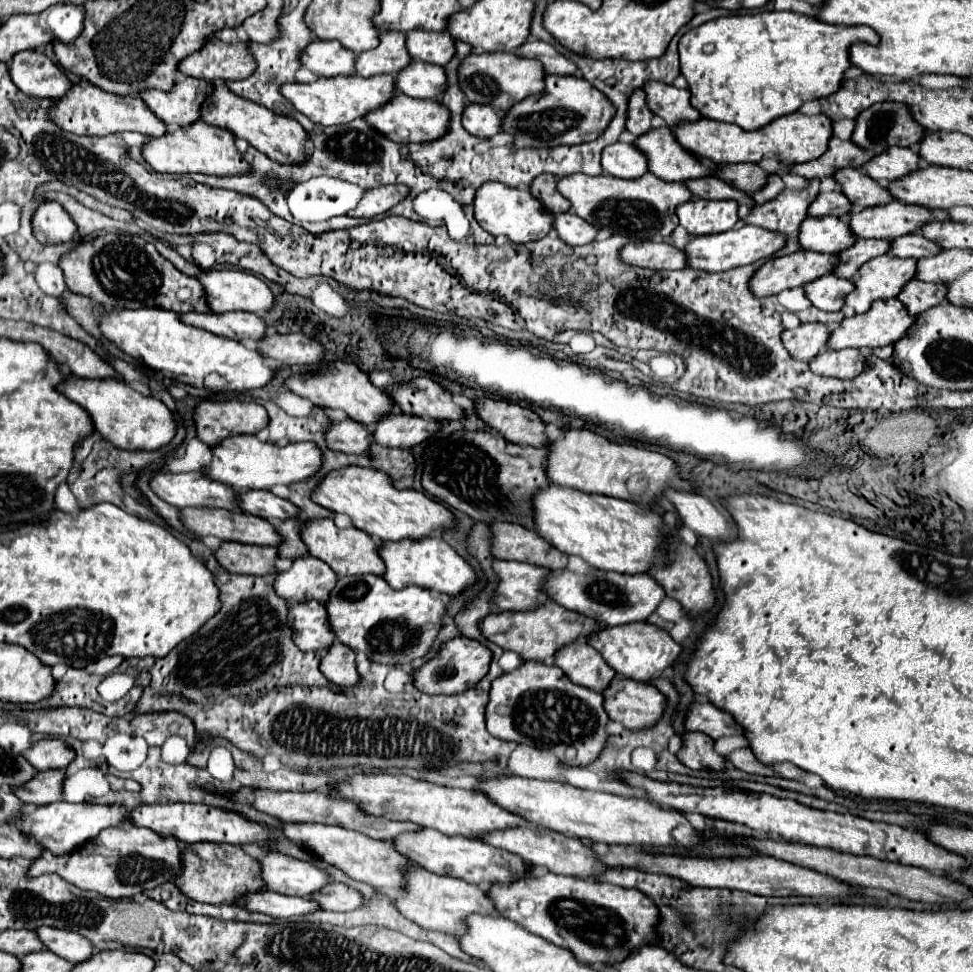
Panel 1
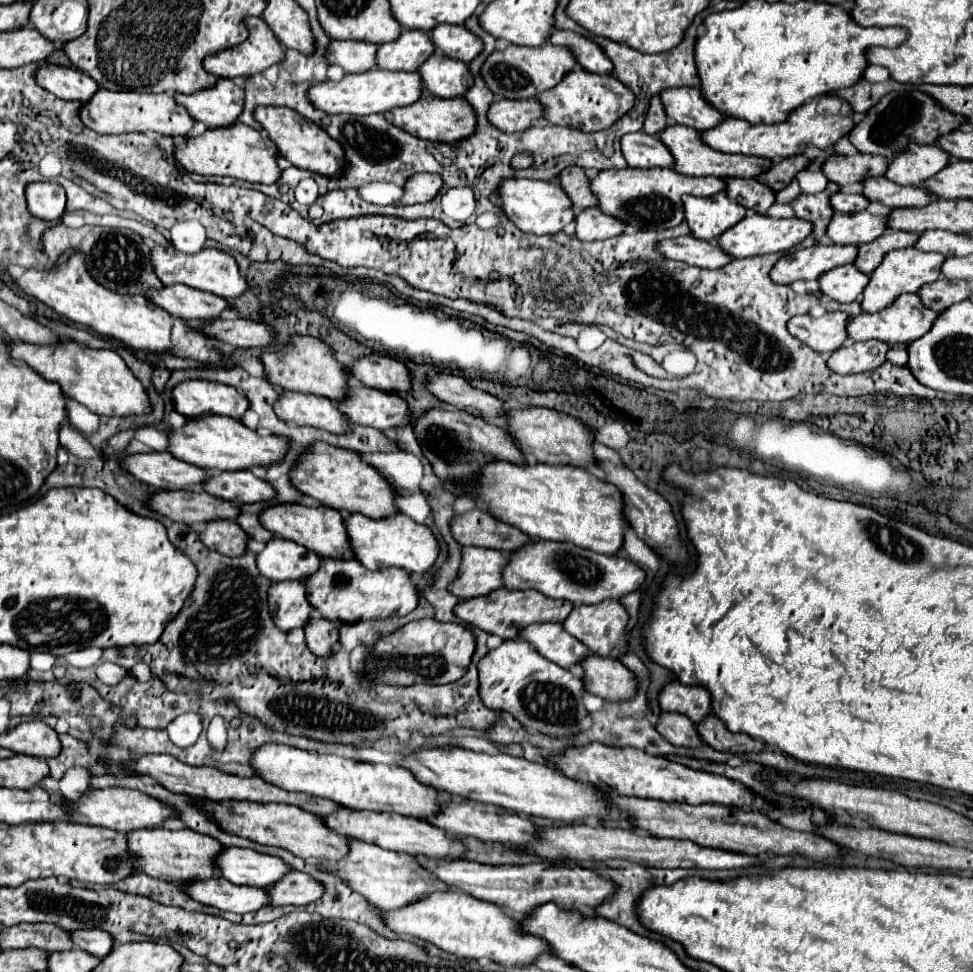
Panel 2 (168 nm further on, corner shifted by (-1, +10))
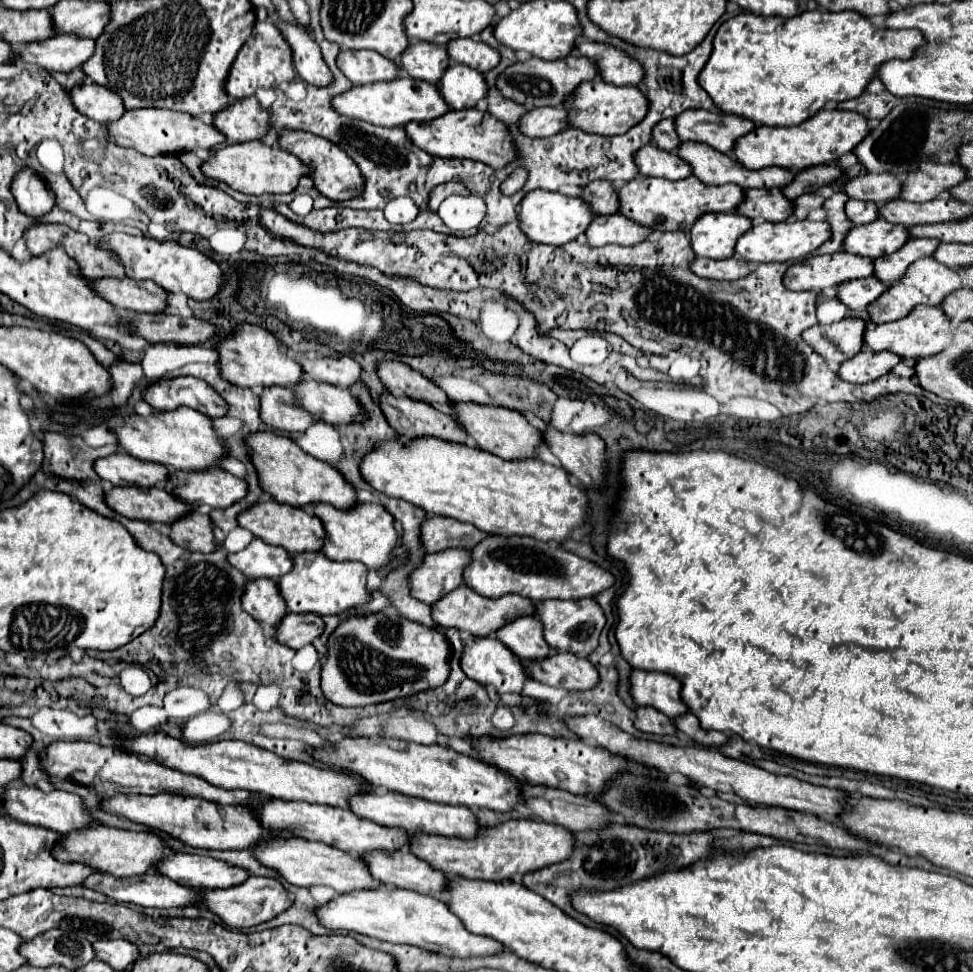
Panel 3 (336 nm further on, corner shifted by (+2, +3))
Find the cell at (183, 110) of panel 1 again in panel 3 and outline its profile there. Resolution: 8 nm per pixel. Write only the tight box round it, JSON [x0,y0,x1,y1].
[214,96,270,142]

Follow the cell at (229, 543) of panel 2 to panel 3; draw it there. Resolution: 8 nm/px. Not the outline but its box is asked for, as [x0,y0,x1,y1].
[168,510,216,554]

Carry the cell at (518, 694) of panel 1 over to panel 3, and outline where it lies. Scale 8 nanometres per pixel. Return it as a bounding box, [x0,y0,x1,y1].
[460,636,528,694]

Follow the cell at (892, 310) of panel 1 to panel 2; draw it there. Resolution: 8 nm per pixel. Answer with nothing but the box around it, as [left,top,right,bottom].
[847,293,937,343]

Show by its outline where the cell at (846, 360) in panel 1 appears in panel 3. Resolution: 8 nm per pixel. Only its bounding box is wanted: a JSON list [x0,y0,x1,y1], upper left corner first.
[838,348,900,384]

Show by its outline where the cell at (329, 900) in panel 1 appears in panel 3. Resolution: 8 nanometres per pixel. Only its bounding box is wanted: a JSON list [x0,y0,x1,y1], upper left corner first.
[204,876,292,928]

